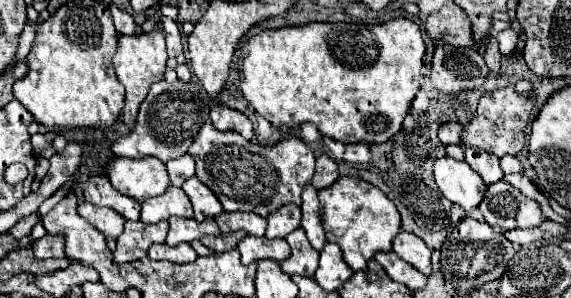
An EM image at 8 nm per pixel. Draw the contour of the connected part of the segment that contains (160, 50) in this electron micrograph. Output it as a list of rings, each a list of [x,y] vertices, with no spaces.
[[[162,30],[142,32],[140,36],[122,36],[118,40],[118,52],[112,58],[112,64],[114,64],[114,70],[116,70],[116,78],[126,88],[126,106],[124,106],[124,112],[122,112],[122,122],[128,126],[130,132],[136,126],[136,116],[138,116],[140,104],[146,98],[150,86],[164,78],[166,58],[168,56],[166,56],[166,44],[164,44],[164,32]]]

